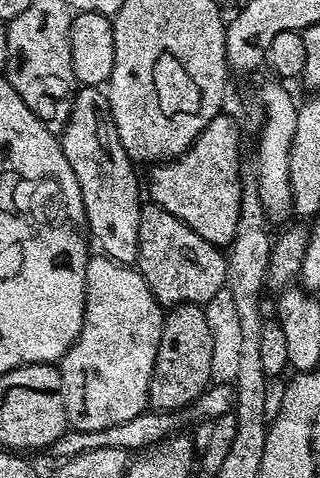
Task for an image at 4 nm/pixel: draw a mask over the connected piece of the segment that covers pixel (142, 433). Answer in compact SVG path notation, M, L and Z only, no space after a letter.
M211 383L210 387L203 390L200 398L196 398L186 408L178 408L174 412L159 412L147 410L136 414L136 418L128 418L128 422L120 422L120 426L108 426L108 430L76 430L70 428L56 442L52 442L48 449L49 455L58 456L62 460L72 458L76 454L84 454L88 450L104 450L115 448L136 454L141 450L153 448L159 440L177 433L179 430L190 430L193 424L202 424L219 420L222 416L231 415L234 407L236 393L233 383Z

